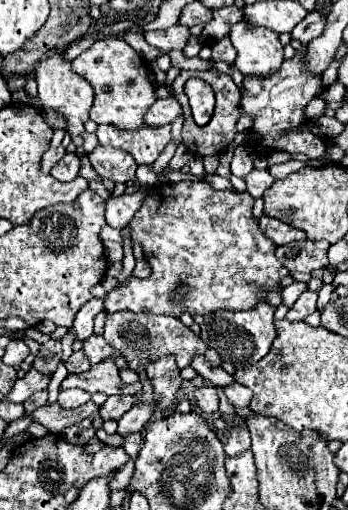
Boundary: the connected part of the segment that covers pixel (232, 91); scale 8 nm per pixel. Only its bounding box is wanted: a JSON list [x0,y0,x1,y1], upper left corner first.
[173,70,243,158]

